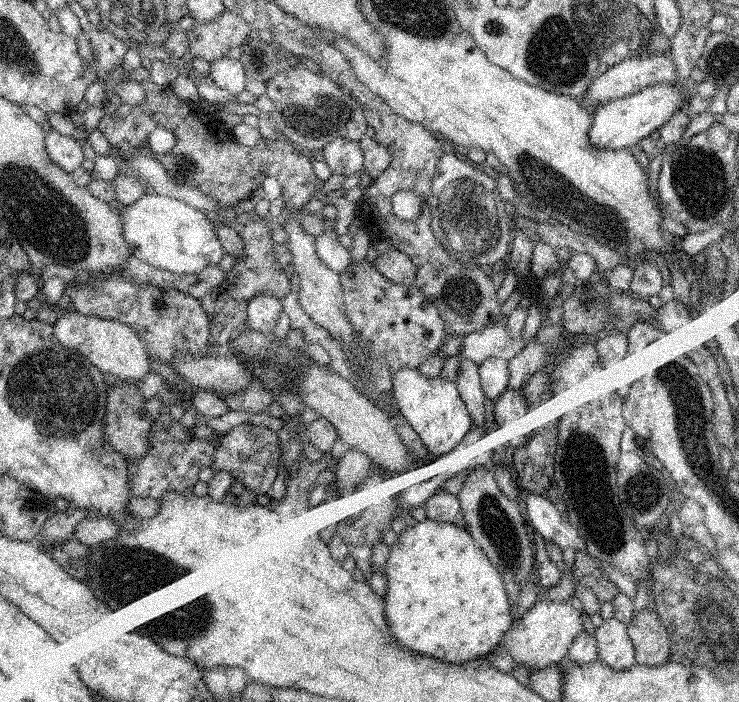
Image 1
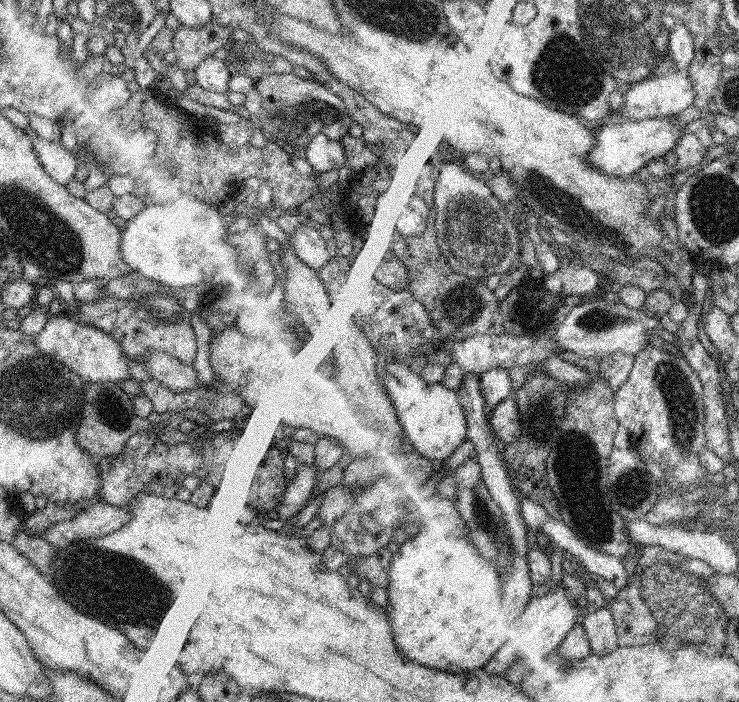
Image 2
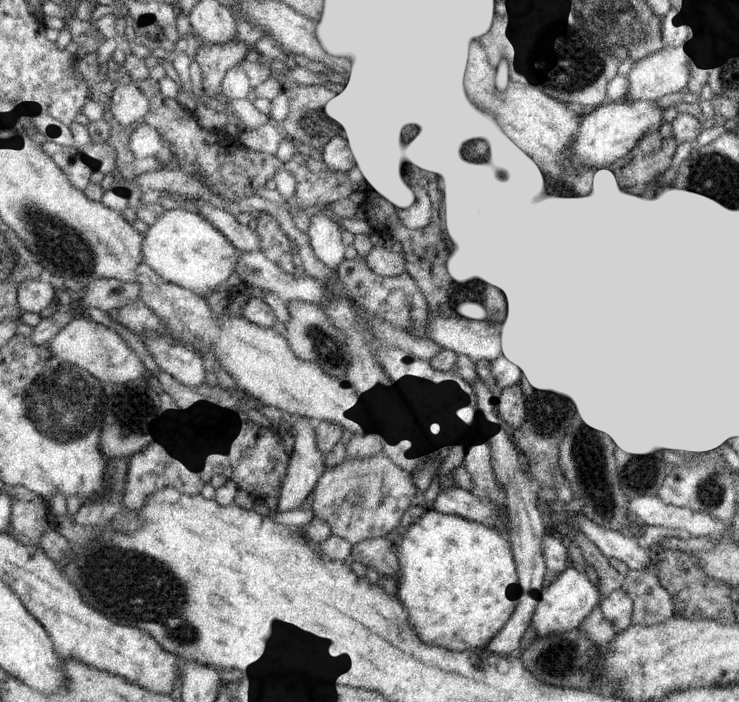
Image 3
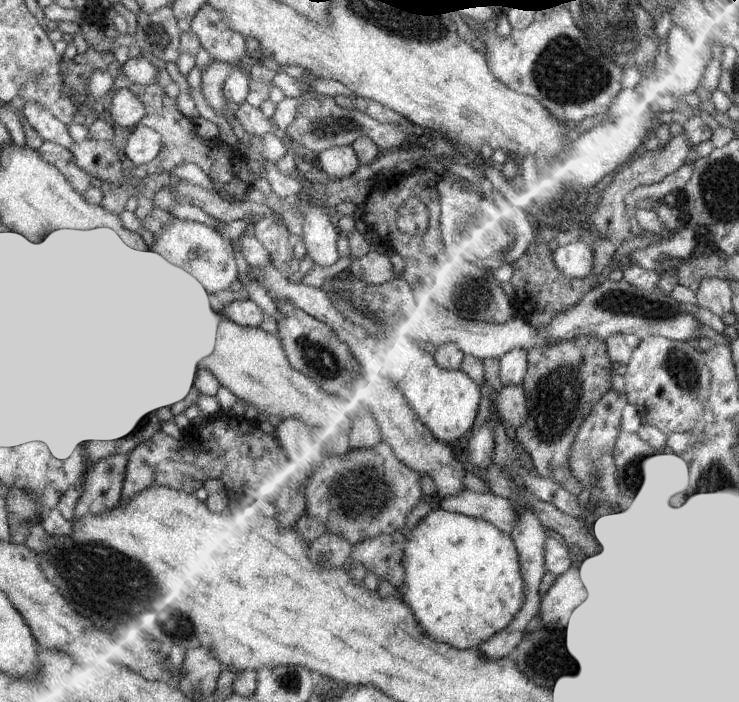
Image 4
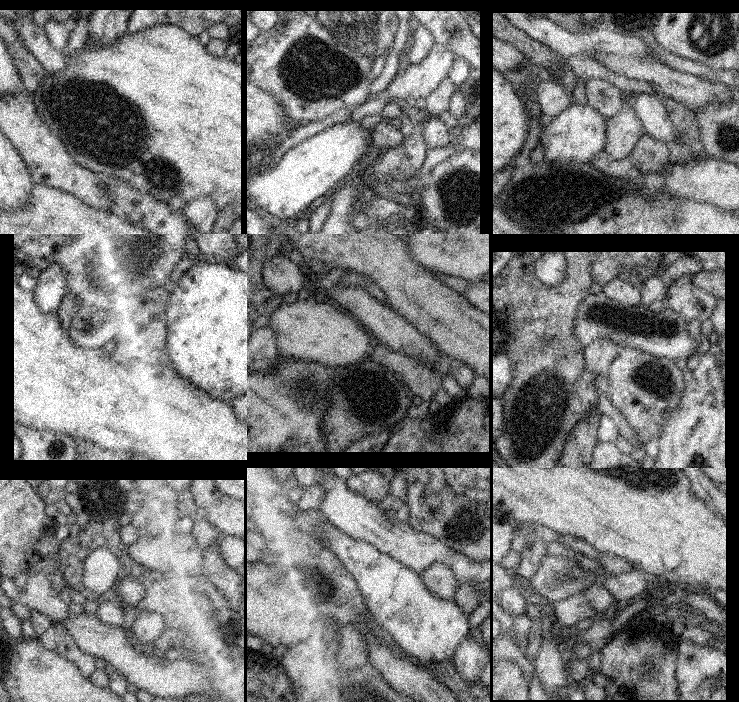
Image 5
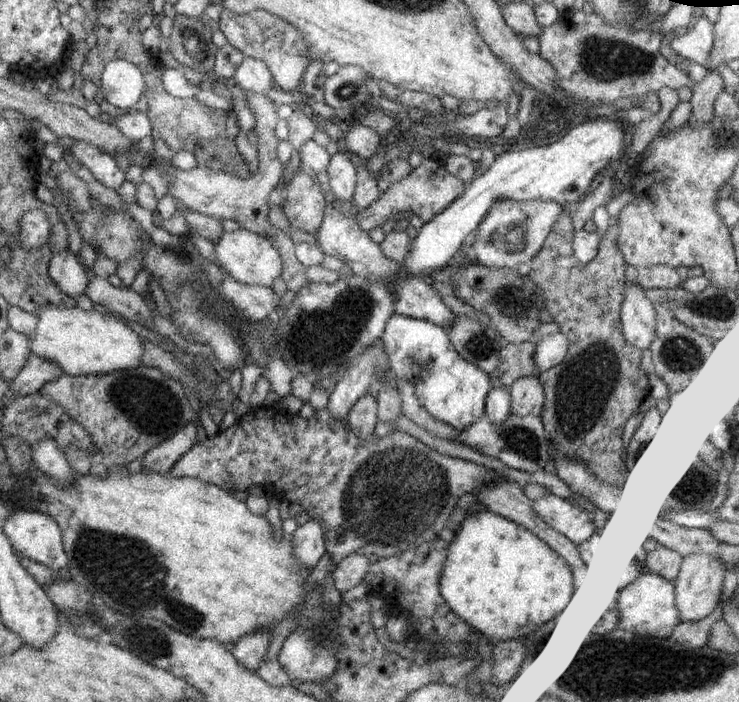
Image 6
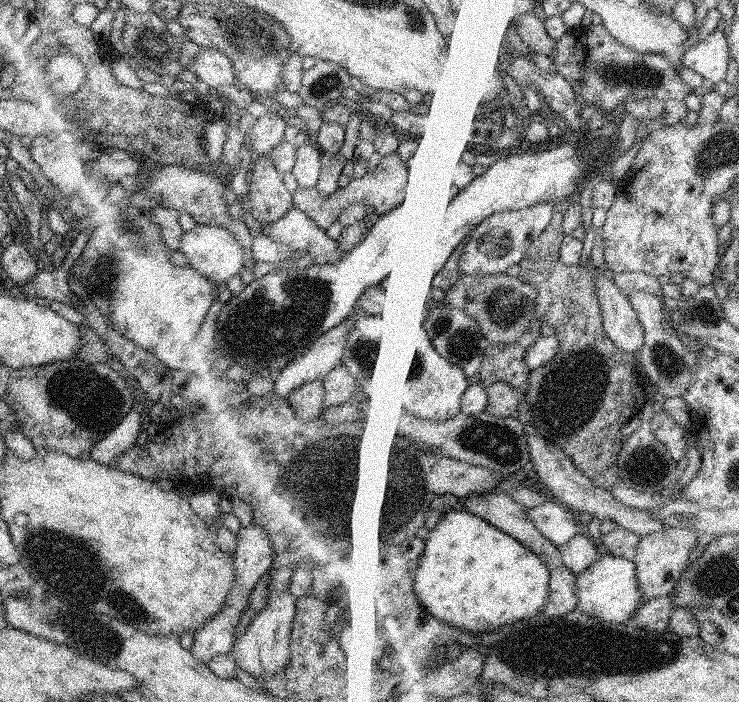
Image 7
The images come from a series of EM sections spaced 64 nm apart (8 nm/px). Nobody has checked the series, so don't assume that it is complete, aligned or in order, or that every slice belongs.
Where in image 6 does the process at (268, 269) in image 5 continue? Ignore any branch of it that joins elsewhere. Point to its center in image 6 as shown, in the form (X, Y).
(68, 271)

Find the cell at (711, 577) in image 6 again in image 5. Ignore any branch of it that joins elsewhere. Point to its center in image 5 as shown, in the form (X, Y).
(625, 130)

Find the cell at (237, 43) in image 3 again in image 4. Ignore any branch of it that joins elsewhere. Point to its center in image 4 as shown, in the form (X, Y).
(213, 76)

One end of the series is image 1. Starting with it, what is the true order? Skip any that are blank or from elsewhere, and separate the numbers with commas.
1, 2, 3, 4, 5, 6, 7

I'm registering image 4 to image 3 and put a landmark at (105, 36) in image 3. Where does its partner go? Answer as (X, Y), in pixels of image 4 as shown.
(105, 39)

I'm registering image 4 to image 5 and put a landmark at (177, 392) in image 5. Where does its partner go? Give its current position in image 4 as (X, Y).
(420, 637)

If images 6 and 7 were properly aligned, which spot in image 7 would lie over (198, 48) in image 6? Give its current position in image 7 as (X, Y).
(153, 40)

